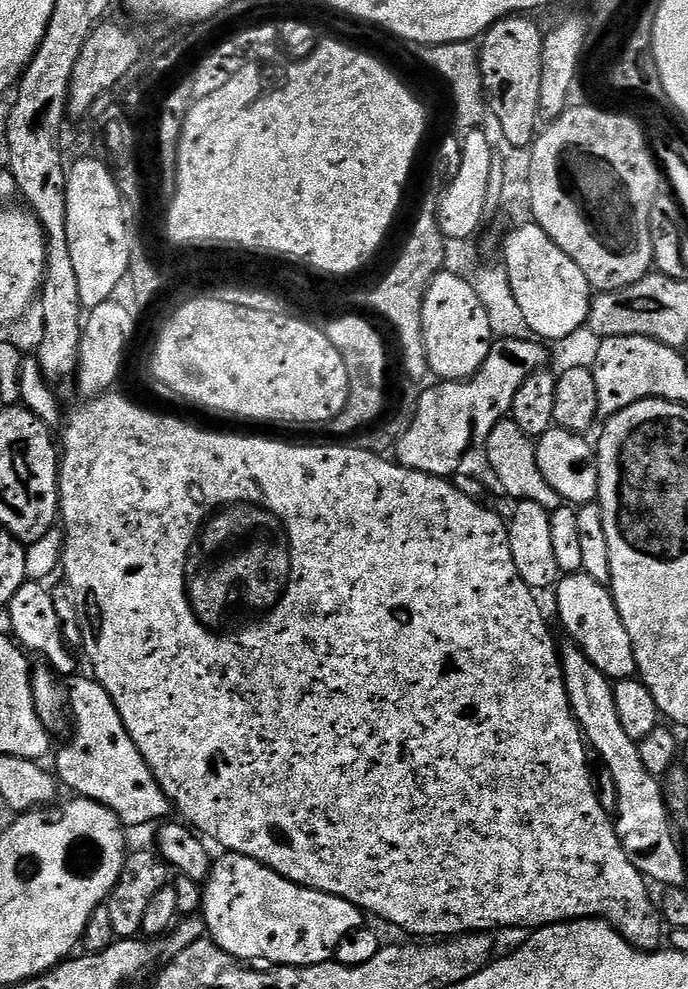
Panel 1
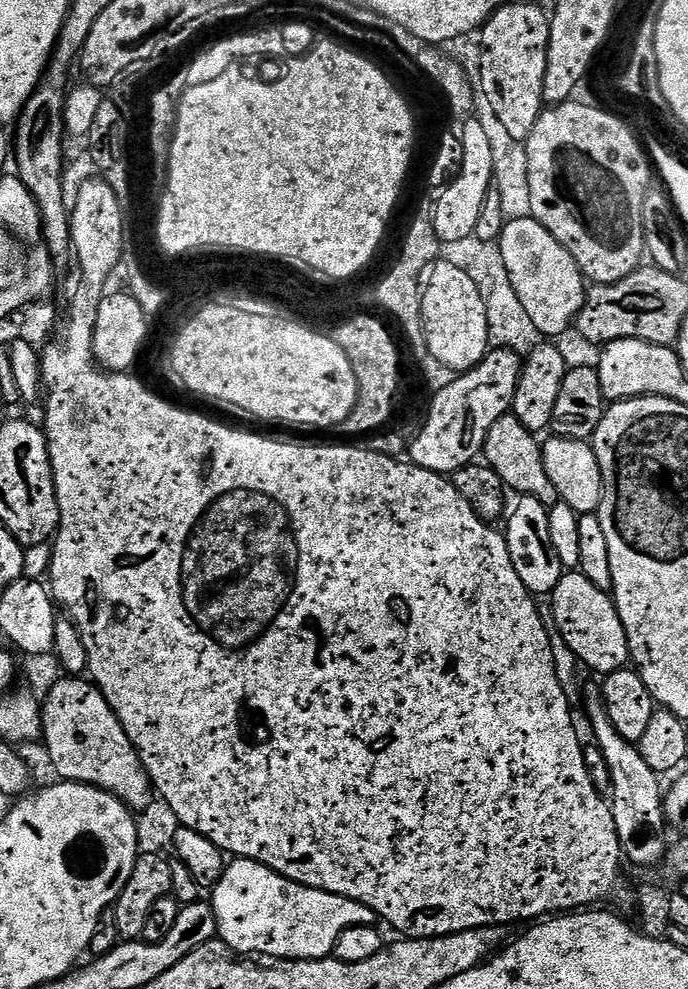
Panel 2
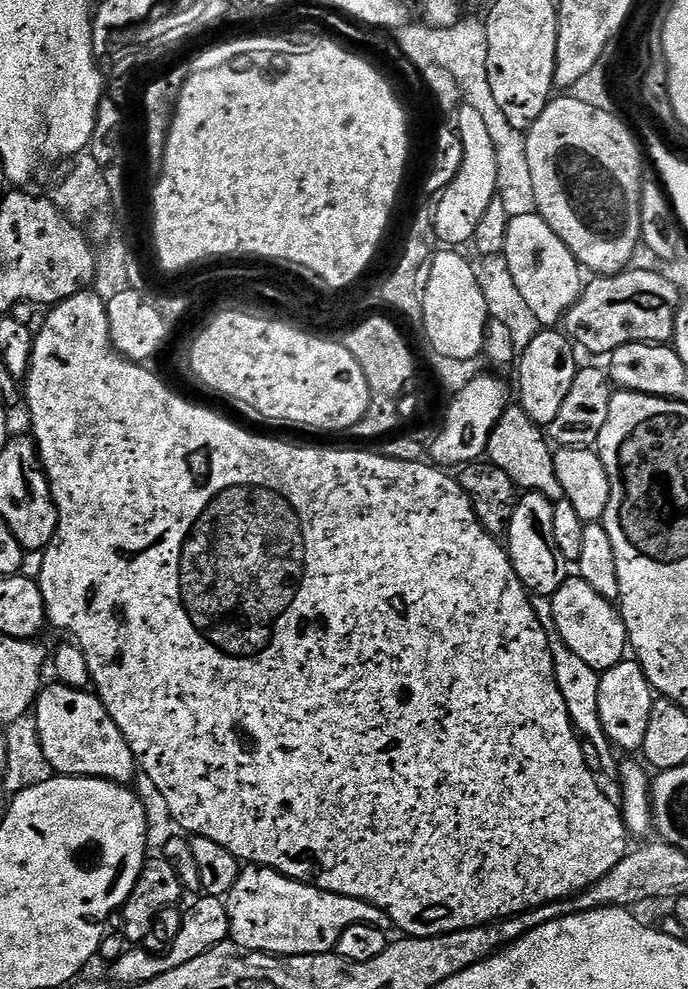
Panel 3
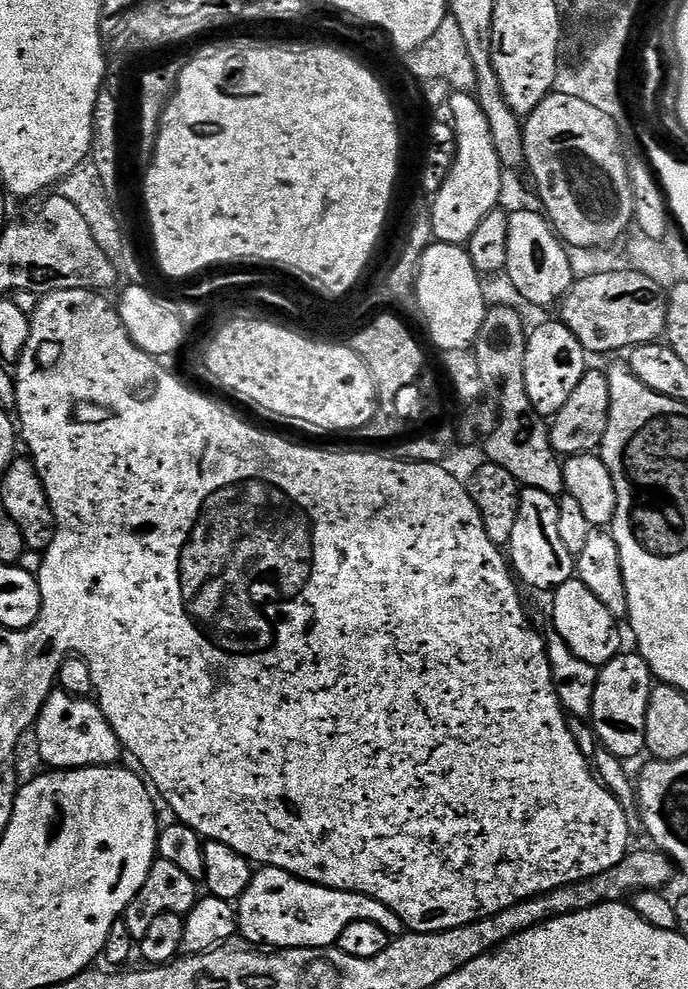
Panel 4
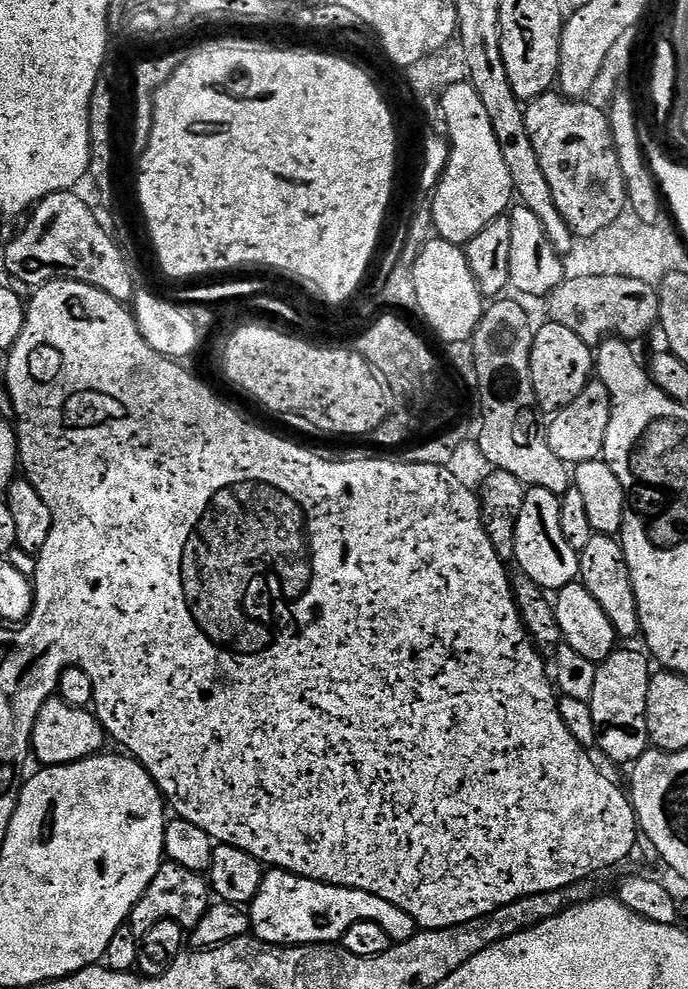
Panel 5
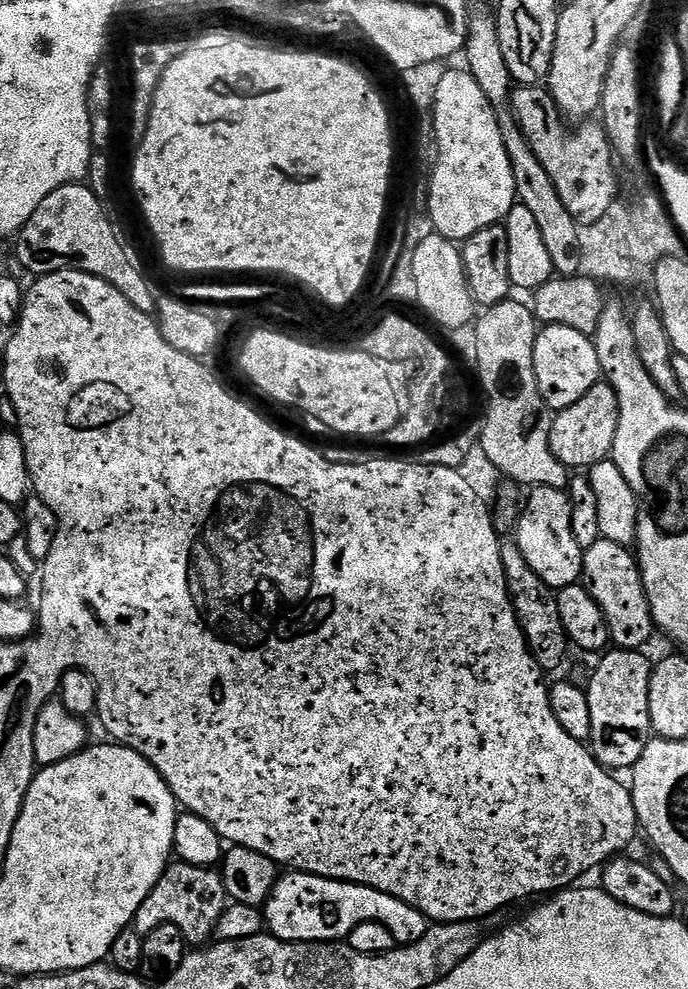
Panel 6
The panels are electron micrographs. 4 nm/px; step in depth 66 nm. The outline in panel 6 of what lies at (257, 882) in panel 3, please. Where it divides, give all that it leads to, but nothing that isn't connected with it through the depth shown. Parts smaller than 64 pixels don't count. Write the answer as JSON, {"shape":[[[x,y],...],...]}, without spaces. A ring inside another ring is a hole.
{"shape":[[[295,870],[285,871],[277,879],[262,911],[267,931],[291,944],[340,942],[352,933],[356,924],[373,920],[386,926],[386,930],[394,934],[397,945],[403,946],[416,944],[430,927],[430,921],[414,910],[414,906],[402,902],[402,898],[394,898],[370,886],[347,884],[344,880],[331,880]]]}

